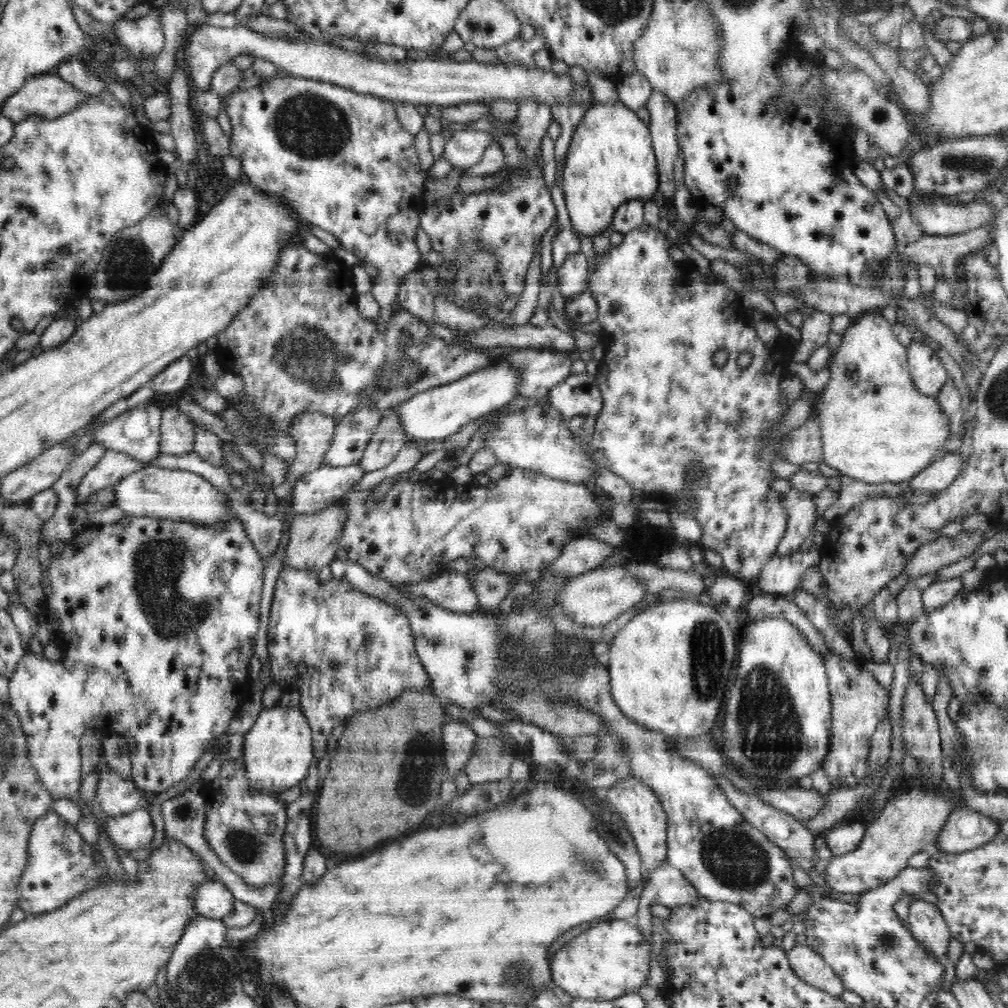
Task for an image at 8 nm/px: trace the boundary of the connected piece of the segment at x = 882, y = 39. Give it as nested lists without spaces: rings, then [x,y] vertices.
[[[907,3],[891,8],[884,16],[872,25],[872,33],[881,44],[900,50],[900,32],[913,19],[913,12]]]

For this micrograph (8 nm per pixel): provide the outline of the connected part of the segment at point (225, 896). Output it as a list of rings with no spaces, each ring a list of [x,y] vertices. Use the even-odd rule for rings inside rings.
[[[213,879],[197,887],[192,903],[200,917],[224,919],[234,912],[235,898],[228,888]]]

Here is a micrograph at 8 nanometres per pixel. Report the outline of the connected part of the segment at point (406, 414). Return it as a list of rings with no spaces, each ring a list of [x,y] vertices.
[[[494,363],[483,369],[478,369],[474,374],[452,382],[452,384],[442,384],[440,388],[432,388],[428,392],[422,392],[412,396],[412,399],[397,406],[397,416],[401,419],[400,427],[404,427],[404,433],[408,442],[436,444],[440,447],[450,436],[460,431],[460,428],[479,417],[484,416],[506,406],[519,394],[521,384],[521,370],[516,367],[508,367],[508,363]]]

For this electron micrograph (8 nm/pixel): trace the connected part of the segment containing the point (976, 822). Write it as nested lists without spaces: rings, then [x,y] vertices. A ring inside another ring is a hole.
[[[955,810],[932,844],[931,850],[956,855],[986,844],[999,832],[1001,821],[992,820],[975,810]]]

